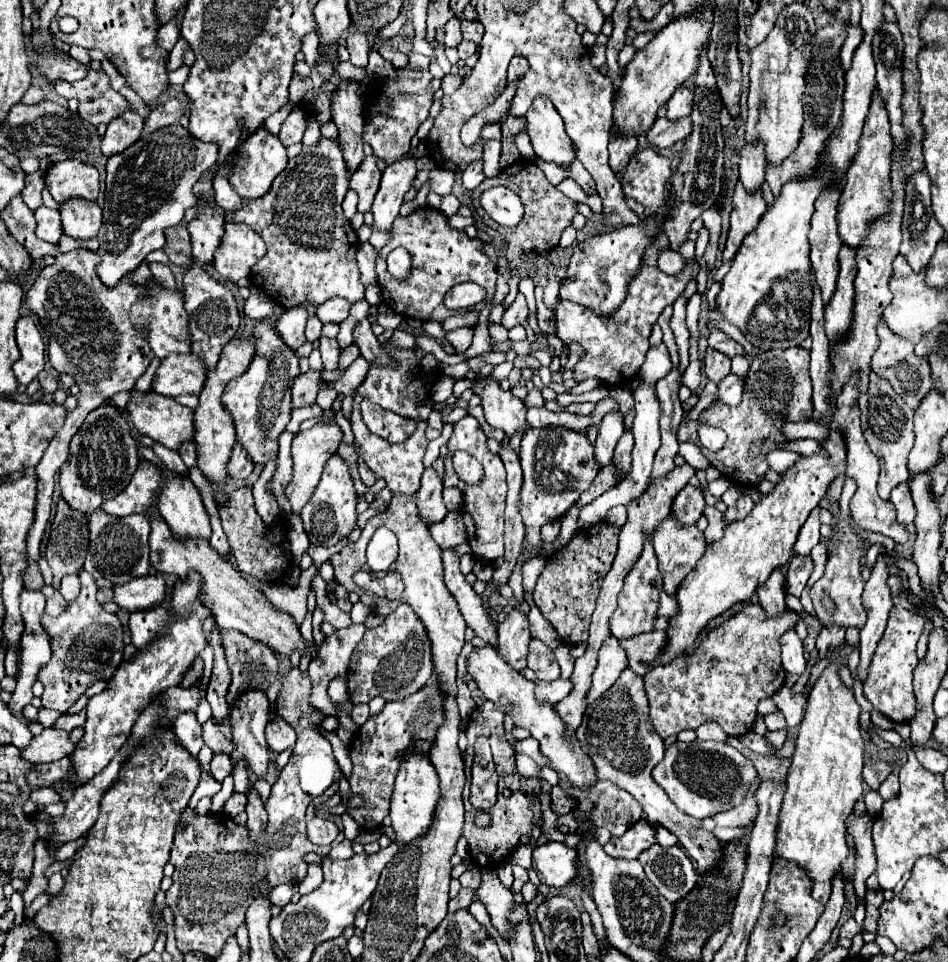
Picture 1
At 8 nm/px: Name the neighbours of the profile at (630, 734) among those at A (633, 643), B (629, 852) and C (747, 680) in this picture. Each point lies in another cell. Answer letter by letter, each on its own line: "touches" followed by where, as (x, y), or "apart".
A: touches (635, 672)
B: touches (648, 820)
C: touches (648, 710)

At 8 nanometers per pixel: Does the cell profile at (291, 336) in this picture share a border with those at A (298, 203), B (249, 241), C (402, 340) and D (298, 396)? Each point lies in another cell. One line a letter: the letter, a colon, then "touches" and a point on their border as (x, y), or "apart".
A: touches (294, 306)
B: apart
C: apart
D: apart

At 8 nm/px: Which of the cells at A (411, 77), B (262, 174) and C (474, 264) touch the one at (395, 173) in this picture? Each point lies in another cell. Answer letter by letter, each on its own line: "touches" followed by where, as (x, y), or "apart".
A: touches (400, 158)
B: apart
C: touches (390, 234)

